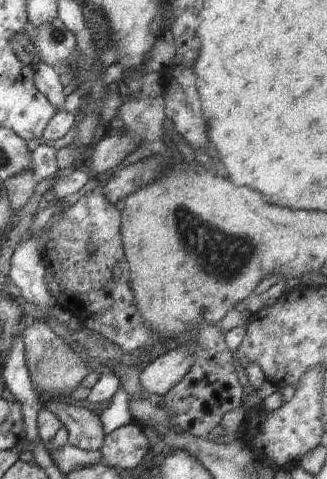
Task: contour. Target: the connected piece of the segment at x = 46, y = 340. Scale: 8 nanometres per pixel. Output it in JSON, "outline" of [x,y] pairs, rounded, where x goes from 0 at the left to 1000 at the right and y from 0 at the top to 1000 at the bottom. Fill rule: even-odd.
{"outline":[[[128,670],[98,672],[92,681],[80,681],[67,693],[67,714],[76,722],[76,747],[101,808],[116,810],[128,827],[144,820],[150,829],[177,820],[162,829],[202,835],[269,781],[269,762],[260,752]]]}

